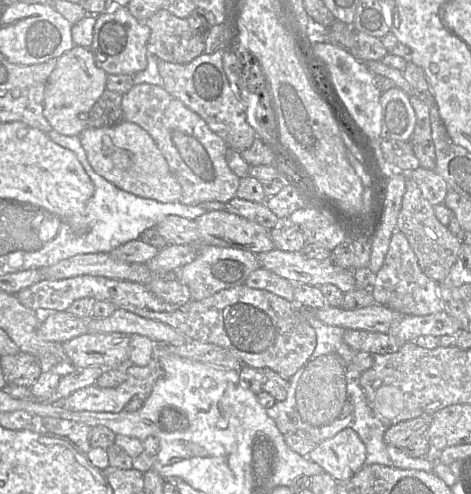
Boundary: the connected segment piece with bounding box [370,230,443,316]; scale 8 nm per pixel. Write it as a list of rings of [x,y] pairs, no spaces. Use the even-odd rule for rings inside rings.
[[[396,230],[390,240],[383,265],[370,288],[374,303],[386,306],[402,315],[427,316],[443,311],[436,281],[426,276],[418,266],[406,237]]]

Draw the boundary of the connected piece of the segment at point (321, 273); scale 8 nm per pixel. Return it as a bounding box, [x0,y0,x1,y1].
[257,249,355,294]

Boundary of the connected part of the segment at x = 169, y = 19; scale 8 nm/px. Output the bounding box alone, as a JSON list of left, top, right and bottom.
[146,8,209,64]

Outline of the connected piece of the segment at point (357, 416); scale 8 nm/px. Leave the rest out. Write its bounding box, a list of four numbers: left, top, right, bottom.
[266,307,441,473]

